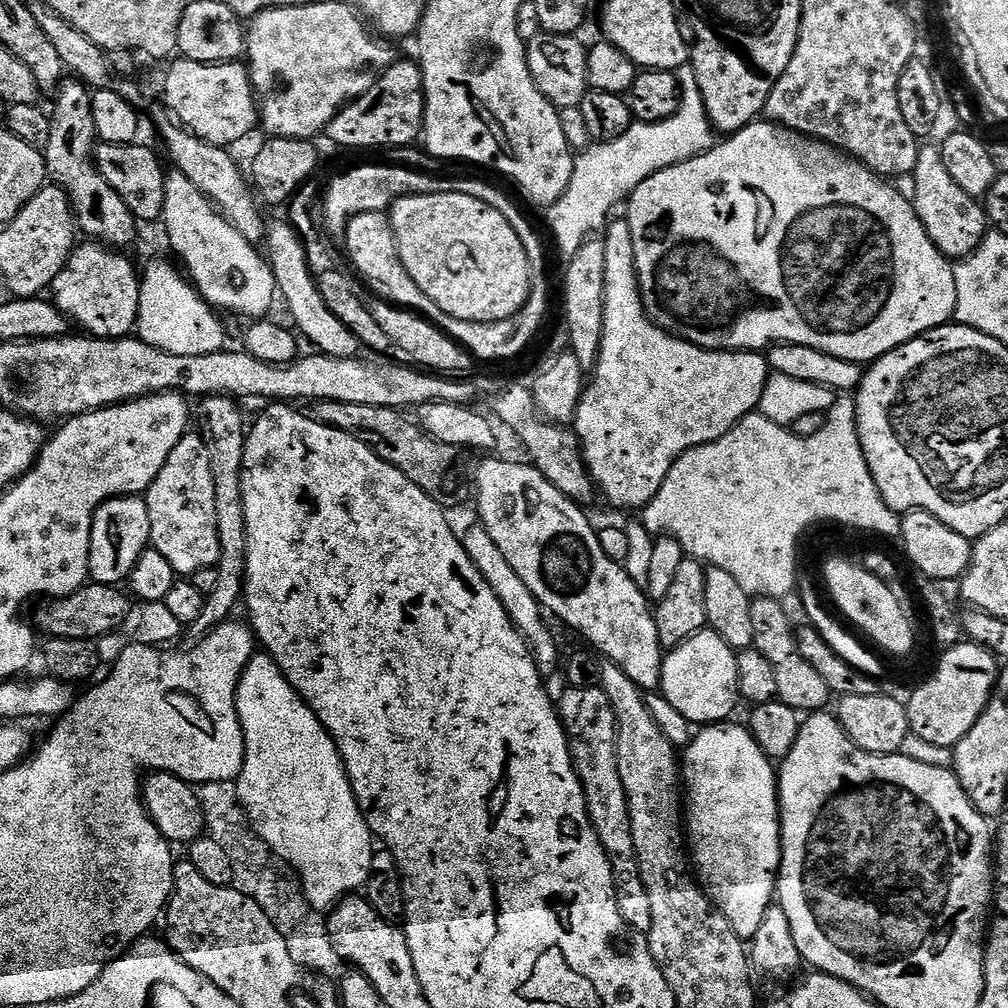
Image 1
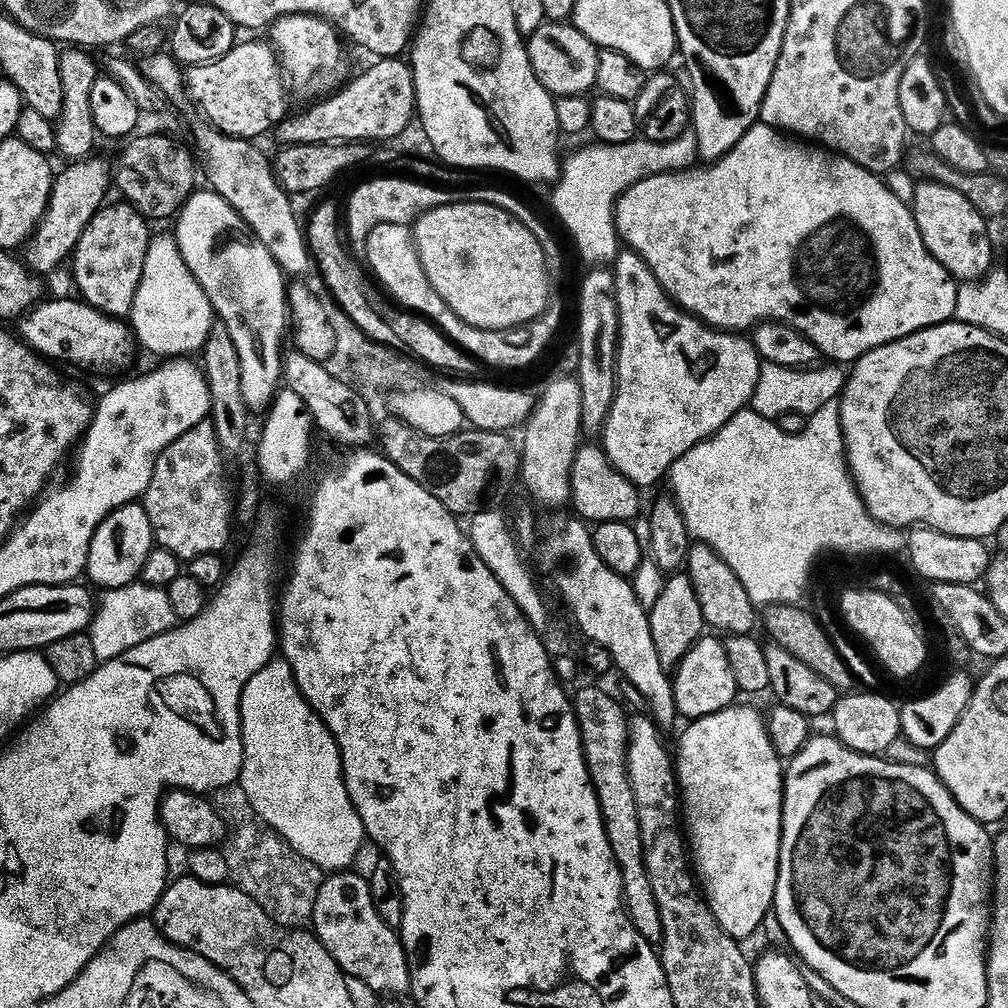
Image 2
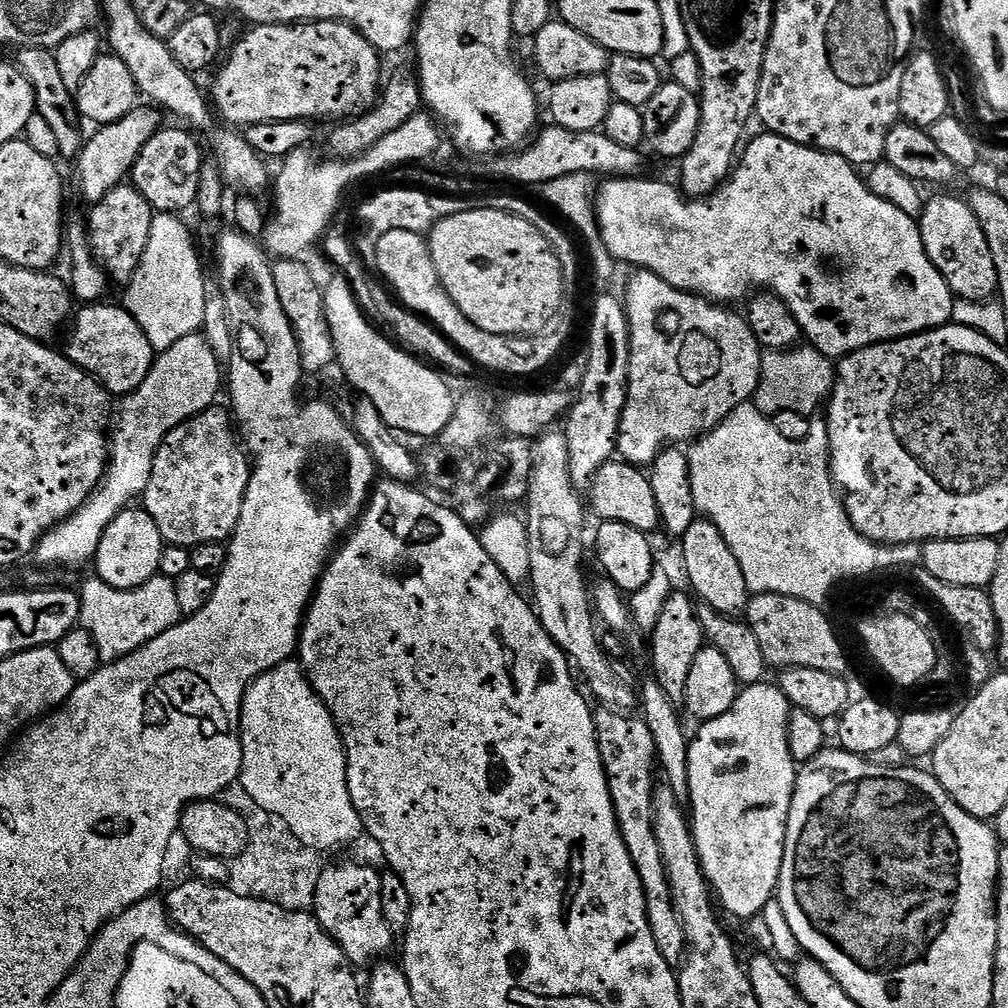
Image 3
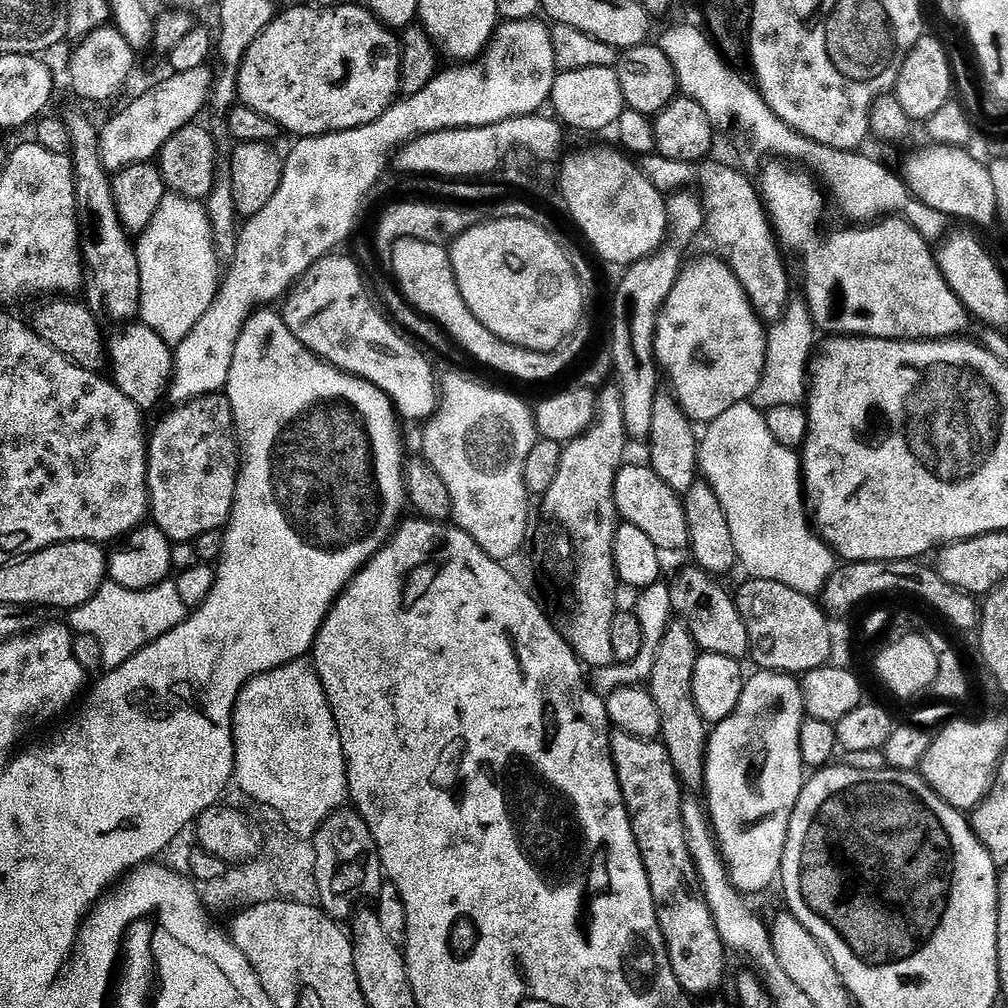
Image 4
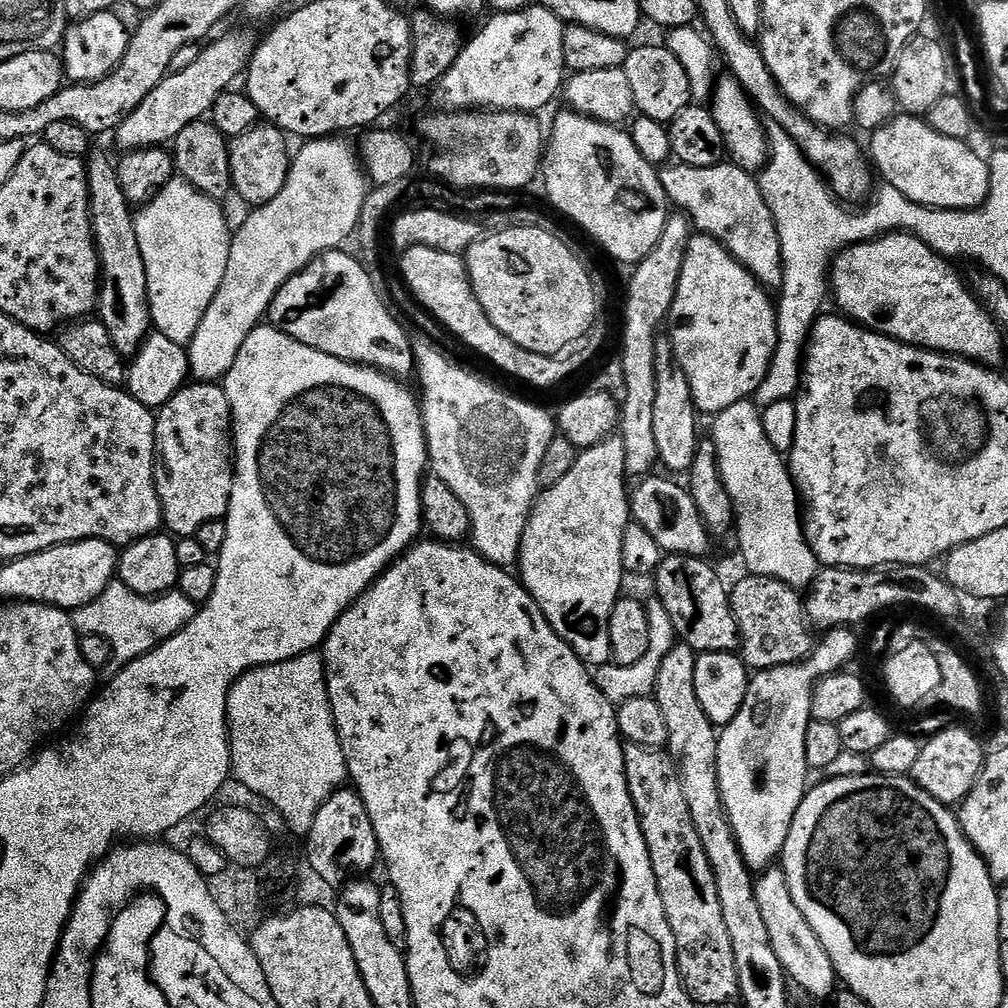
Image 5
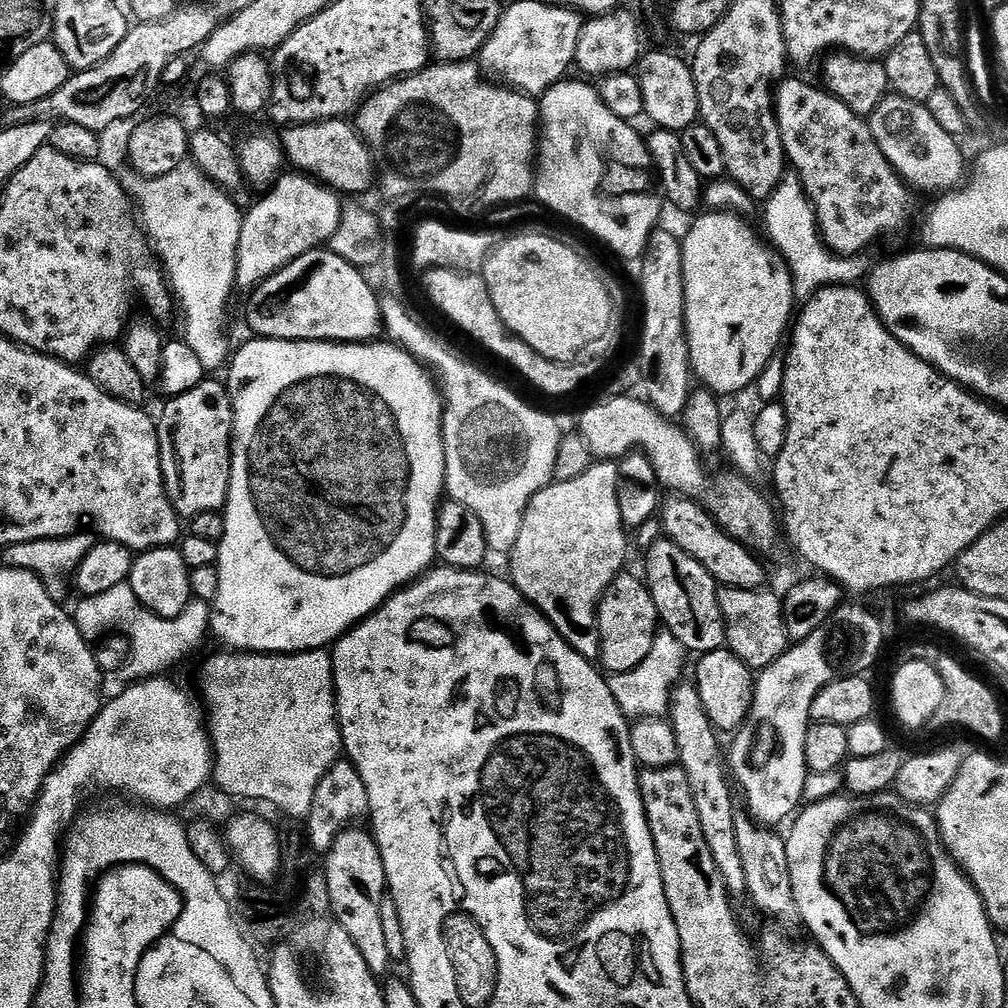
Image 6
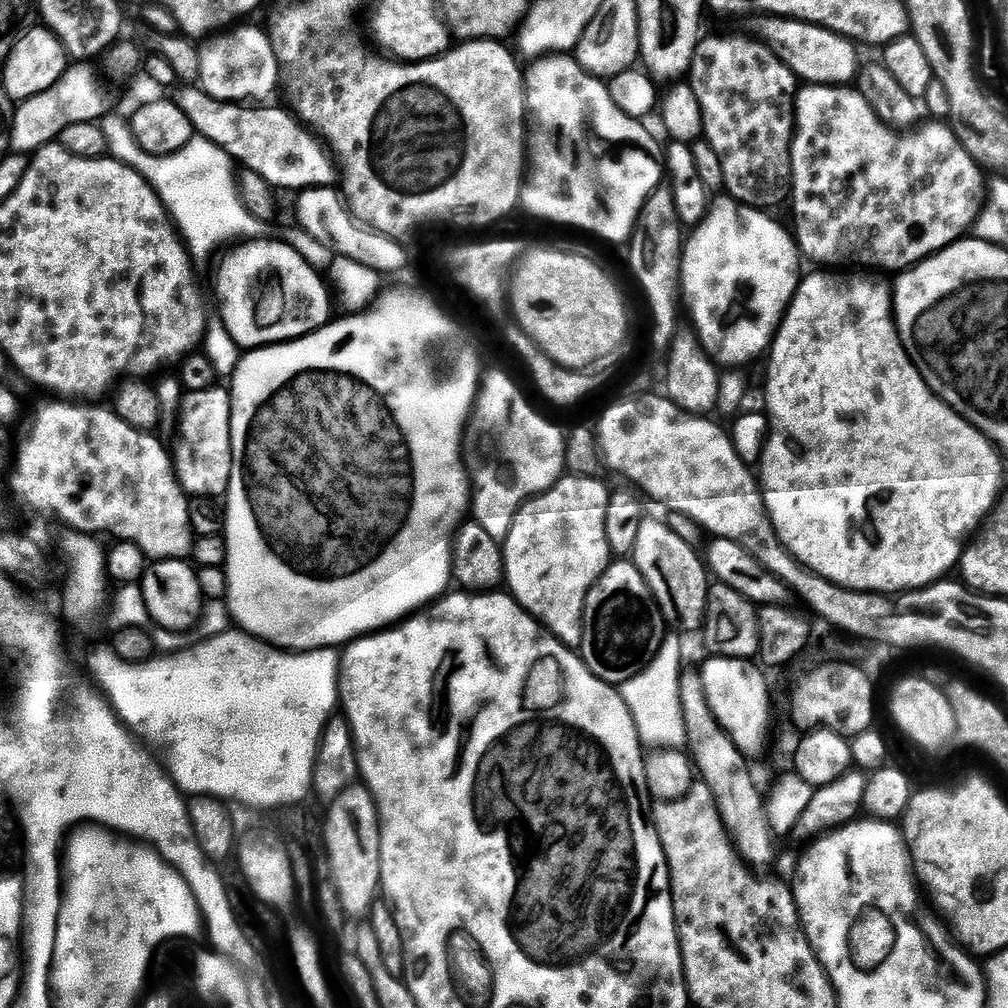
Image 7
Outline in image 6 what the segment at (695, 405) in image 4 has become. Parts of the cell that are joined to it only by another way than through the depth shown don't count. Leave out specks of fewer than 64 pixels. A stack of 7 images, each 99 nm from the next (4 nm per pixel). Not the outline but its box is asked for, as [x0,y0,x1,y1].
[682,210,798,397]

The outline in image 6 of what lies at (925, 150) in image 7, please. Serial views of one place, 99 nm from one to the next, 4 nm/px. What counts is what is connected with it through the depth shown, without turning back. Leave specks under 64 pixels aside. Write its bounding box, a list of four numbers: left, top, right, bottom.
[774,79,913,258]

